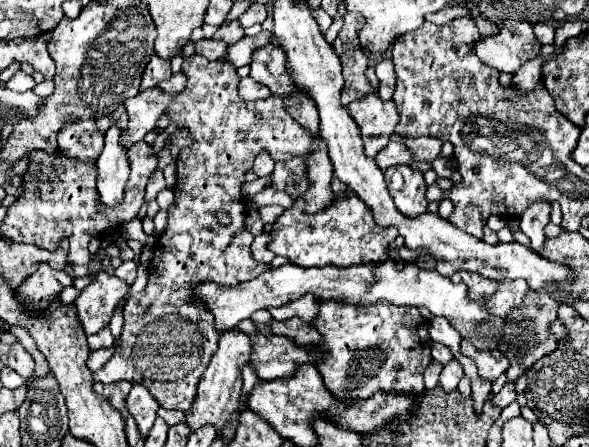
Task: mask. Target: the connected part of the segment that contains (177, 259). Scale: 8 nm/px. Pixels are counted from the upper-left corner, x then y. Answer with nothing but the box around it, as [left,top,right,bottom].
[93,54,313,412]

